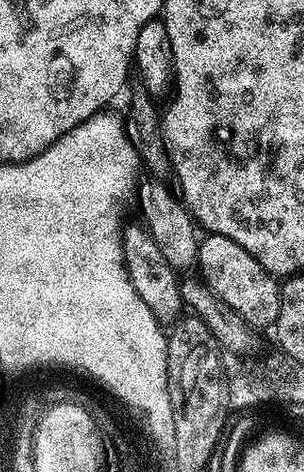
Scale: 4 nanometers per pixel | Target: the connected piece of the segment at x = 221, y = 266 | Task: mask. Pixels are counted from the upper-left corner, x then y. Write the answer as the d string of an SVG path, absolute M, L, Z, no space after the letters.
M210 233L200 238L197 247L196 268L199 276L205 282L206 287L231 311L235 311L243 320L251 326L260 325L276 326L279 307L281 306L281 287L278 278L269 273L252 257L235 239L227 239L227 235L215 235Z

